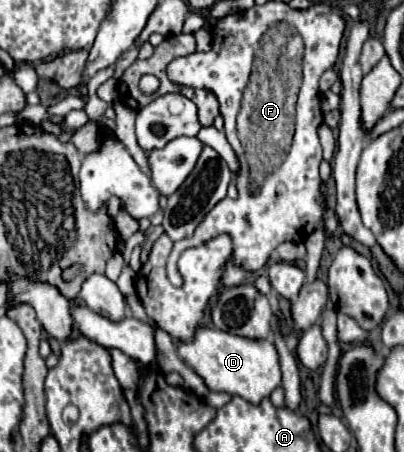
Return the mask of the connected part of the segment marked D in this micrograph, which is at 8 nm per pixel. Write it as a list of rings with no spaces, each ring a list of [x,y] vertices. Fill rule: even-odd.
[[[198,327],[192,341],[178,343],[178,355],[184,359],[186,365],[194,369],[196,375],[204,379],[210,391],[238,395],[250,403],[260,403],[282,383],[278,351],[268,339],[252,341],[246,337],[224,333],[220,329]]]

